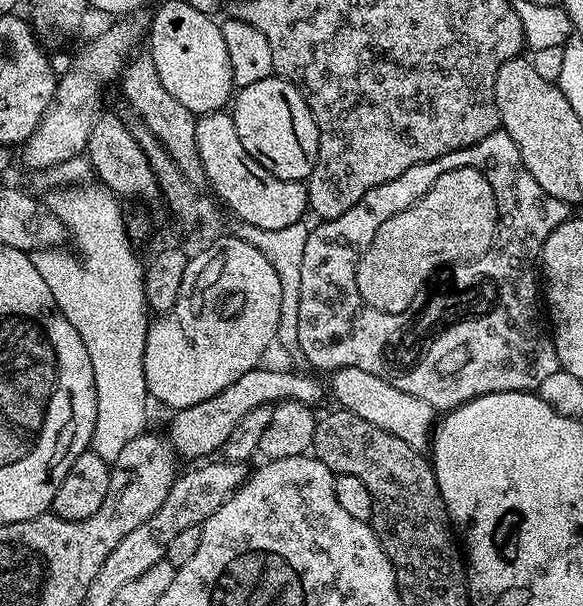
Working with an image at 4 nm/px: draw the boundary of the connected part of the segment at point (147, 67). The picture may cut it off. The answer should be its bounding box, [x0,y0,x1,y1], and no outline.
[118,52,205,187]

